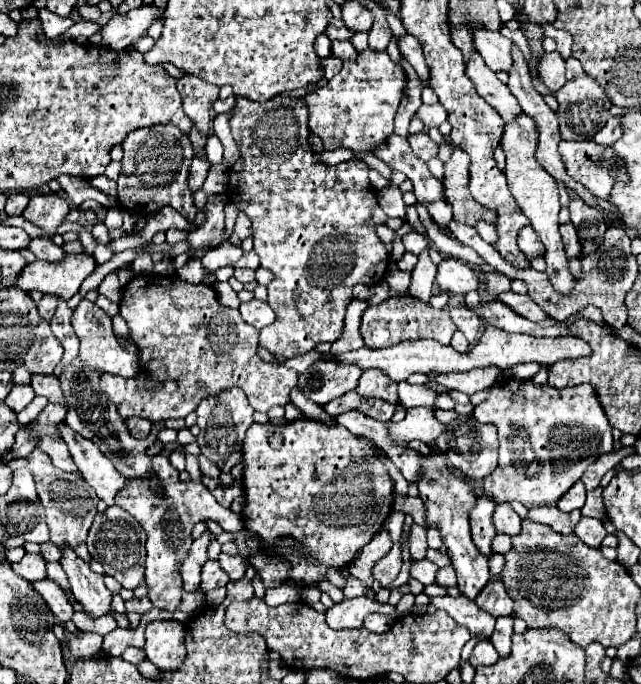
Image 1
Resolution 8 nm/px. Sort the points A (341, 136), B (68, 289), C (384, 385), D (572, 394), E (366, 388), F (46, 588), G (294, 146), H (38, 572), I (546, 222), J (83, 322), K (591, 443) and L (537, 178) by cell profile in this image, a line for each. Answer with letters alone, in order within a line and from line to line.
A
B
C E
D K
F
G
H
I L
J

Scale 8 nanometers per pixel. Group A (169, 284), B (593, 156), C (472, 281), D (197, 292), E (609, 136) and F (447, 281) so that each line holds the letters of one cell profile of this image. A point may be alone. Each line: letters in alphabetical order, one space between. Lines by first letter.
A D
B
C F
E

